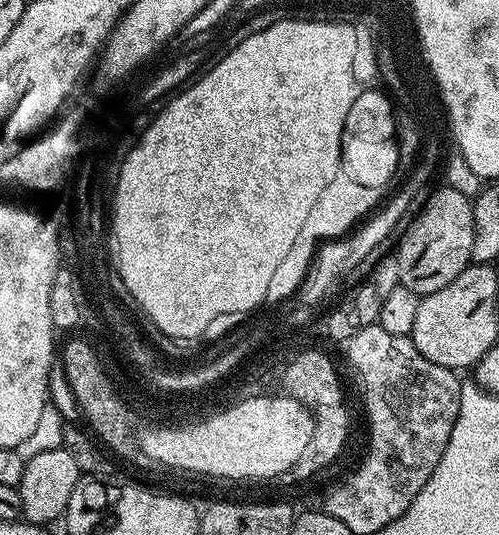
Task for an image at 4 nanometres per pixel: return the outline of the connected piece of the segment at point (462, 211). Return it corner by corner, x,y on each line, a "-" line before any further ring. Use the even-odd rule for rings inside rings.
441,187
438,191
432,191
428,192
429,200
422,205
421,212
408,220
409,228
402,233
401,244
395,248
401,286
419,296
430,295
451,285
451,281
455,281
455,277
459,277
459,273
463,273
463,269
473,262
473,199
457,187

